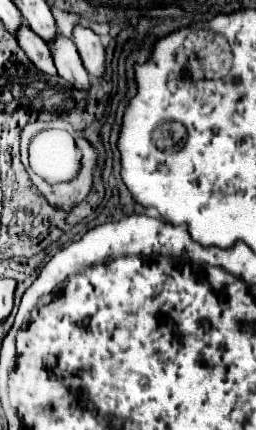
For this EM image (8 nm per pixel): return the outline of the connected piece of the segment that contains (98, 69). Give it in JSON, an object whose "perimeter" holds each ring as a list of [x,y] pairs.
{"perimeter":[[[78,24],[74,26],[74,44],[80,52],[80,58],[88,74],[102,76],[104,74],[104,46],[100,38],[90,28],[84,28],[82,24]]]}

